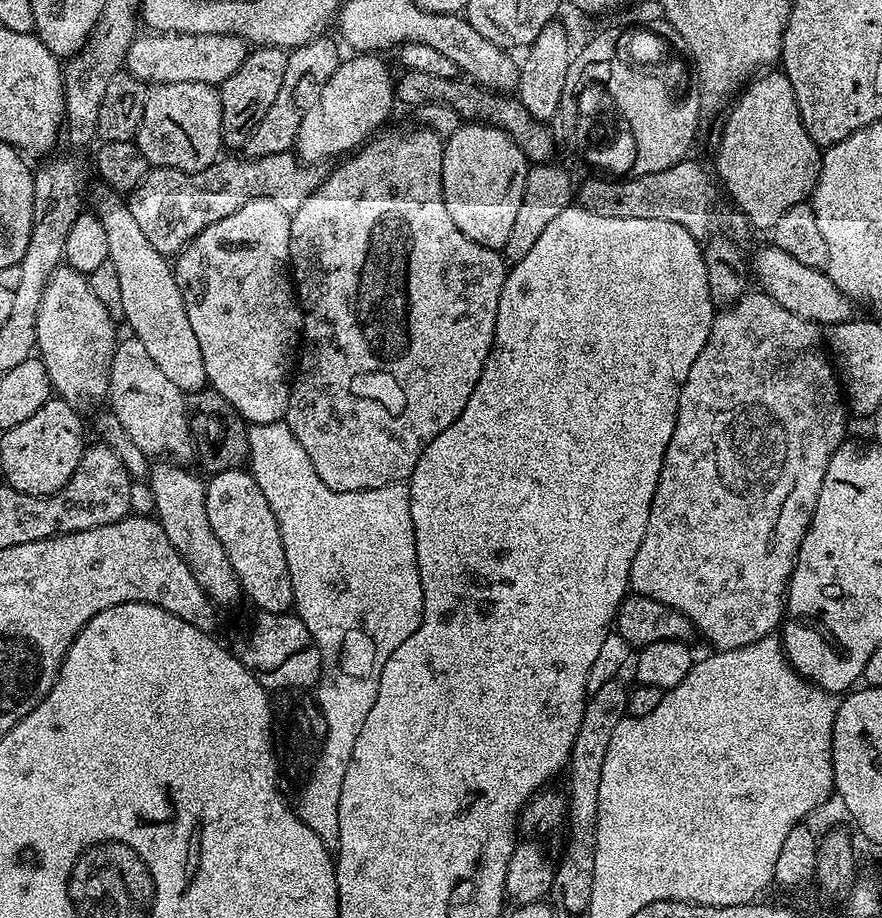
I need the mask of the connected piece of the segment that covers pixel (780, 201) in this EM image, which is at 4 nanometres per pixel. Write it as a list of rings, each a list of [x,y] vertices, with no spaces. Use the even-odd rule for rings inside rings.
[[[782,70],[765,71],[745,84],[731,101],[727,112],[728,117],[720,128],[720,141],[716,144],[715,175],[727,199],[744,213],[751,227],[753,224],[756,228],[771,230],[778,218],[790,210],[790,206],[798,206],[811,197],[816,180],[820,177],[821,149],[812,141],[802,122],[798,102],[794,98],[794,86],[790,86],[790,78],[786,78]]]

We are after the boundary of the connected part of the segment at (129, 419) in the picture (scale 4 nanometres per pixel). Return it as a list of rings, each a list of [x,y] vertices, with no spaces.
[[[135,338],[121,339],[112,355],[108,375],[107,399],[112,400],[110,410],[122,422],[122,430],[130,434],[132,447],[137,453],[145,452],[152,458],[184,458],[192,456],[194,449],[188,428],[188,410],[185,393],[181,392],[152,359],[150,353]]]

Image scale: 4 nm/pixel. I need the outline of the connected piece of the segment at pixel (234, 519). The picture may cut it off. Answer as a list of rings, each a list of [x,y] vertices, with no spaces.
[[[243,467],[228,469],[215,474],[207,481],[206,518],[210,518],[210,530],[222,542],[234,574],[238,574],[240,591],[248,596],[262,612],[286,612],[293,607],[290,570],[286,566],[286,550],[282,550],[282,534],[266,502],[266,494],[258,490],[251,471]]]

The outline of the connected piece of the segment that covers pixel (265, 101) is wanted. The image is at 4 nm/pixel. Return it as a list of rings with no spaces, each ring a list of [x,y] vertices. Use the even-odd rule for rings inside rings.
[[[257,48],[249,51],[248,57],[218,85],[220,105],[222,106],[222,144],[225,149],[243,149],[246,138],[258,126],[262,114],[270,110],[278,90],[282,86],[282,77],[286,75],[288,52],[282,48]]]

